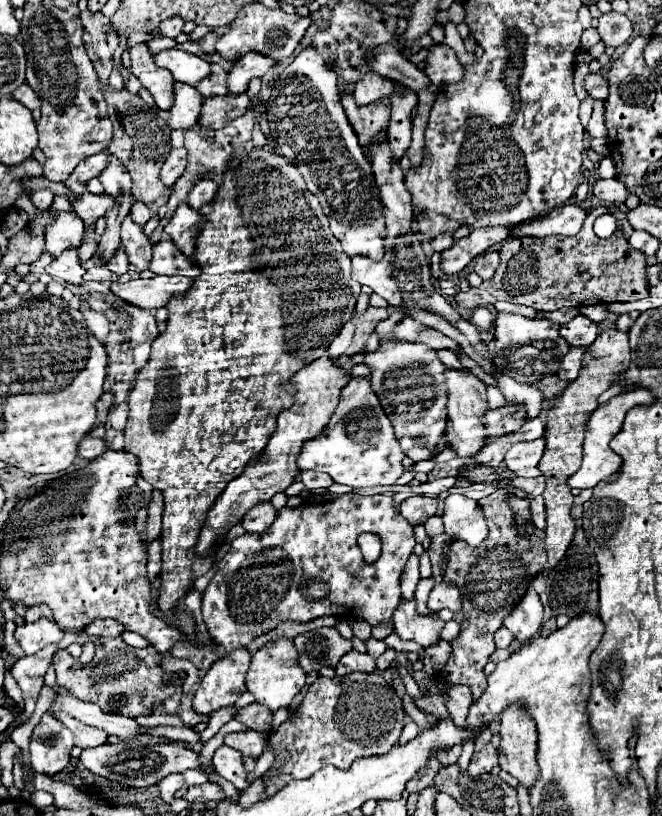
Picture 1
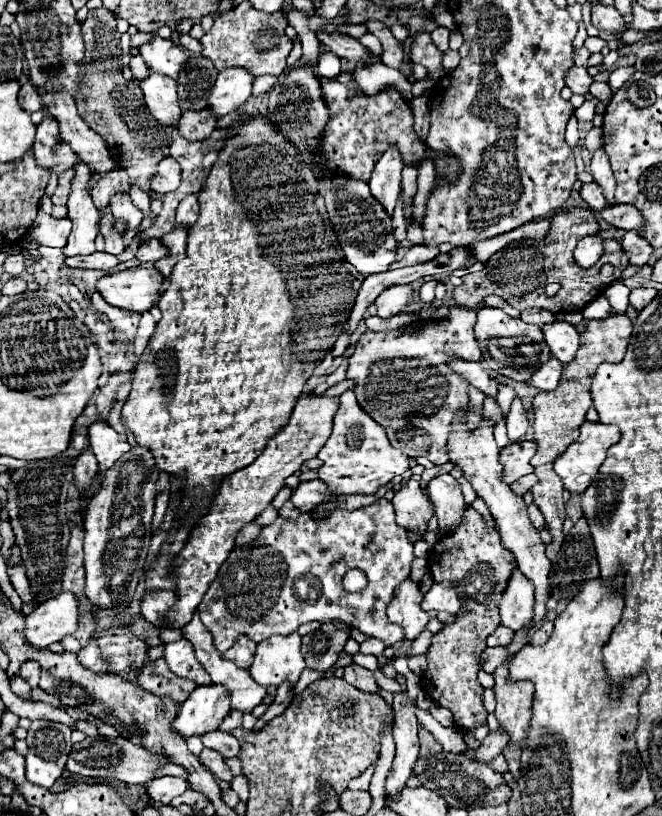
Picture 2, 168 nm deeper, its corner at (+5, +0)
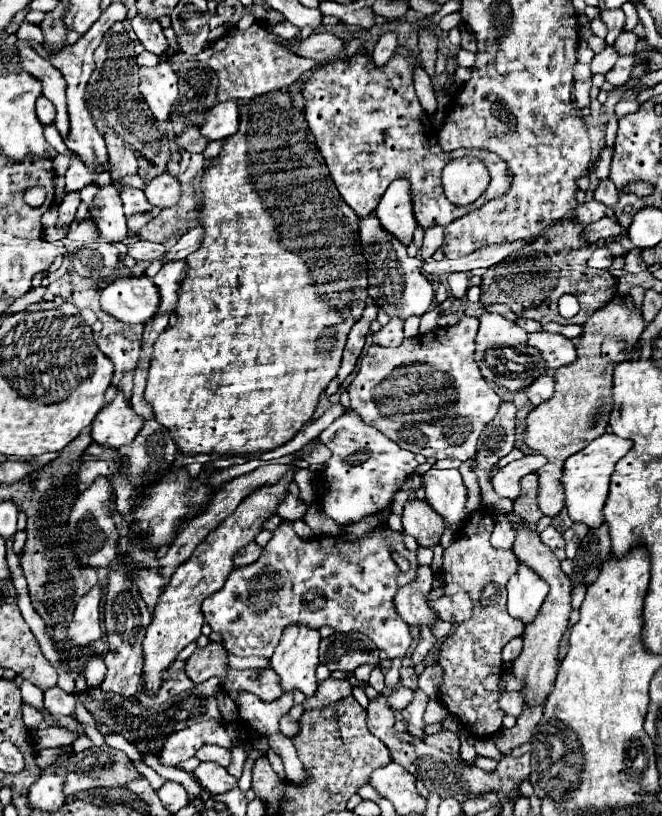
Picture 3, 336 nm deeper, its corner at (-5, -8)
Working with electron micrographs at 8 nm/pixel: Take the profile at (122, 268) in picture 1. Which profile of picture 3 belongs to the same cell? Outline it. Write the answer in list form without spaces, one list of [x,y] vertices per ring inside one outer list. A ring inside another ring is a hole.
[[[113,185],[101,187],[101,193],[97,193],[93,201],[93,213],[97,213],[97,227],[101,239],[105,239],[107,243],[121,243],[127,237],[121,197]]]

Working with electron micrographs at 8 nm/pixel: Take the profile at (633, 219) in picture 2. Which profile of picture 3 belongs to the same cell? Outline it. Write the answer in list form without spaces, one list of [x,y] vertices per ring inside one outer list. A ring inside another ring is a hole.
[[[603,217],[601,221],[593,223],[593,225],[587,225],[583,237],[587,243],[597,243],[599,239],[609,239],[609,237],[619,237],[619,235],[625,235],[627,233],[627,227],[619,225],[613,217]]]

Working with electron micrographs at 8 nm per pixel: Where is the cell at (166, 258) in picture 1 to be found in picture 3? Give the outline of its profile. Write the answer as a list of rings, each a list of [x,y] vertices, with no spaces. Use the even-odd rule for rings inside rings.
[[[139,241],[135,245],[129,245],[127,249],[135,261],[155,261],[165,255],[165,247],[161,243],[151,243],[151,241]]]

